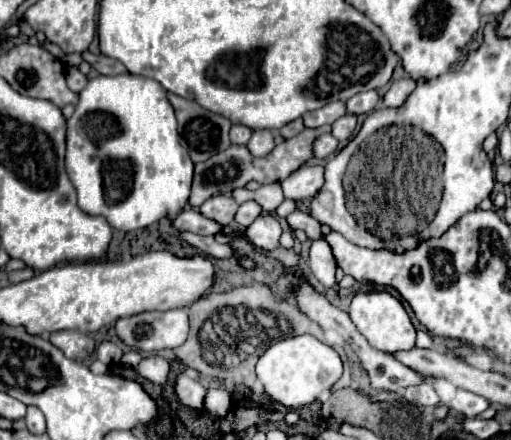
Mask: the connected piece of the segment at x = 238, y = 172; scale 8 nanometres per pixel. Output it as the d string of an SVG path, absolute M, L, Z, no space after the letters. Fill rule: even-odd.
M320 127L320 129L304 129L302 133L298 133L292 139L286 139L282 143L278 143L274 147L272 153L268 153L266 157L252 157L250 151L242 145L230 145L226 151L212 155L208 161L204 163L196 163L194 167L194 183L192 183L192 195L190 195L190 205L192 207L200 207L206 199L218 195L218 193L228 193L234 191L236 187L242 187L248 183L246 177L250 177L250 181L258 181L258 183L278 183L284 181L290 173L294 173L302 163L306 163L312 157L312 141L320 135L330 131L330 127Z

